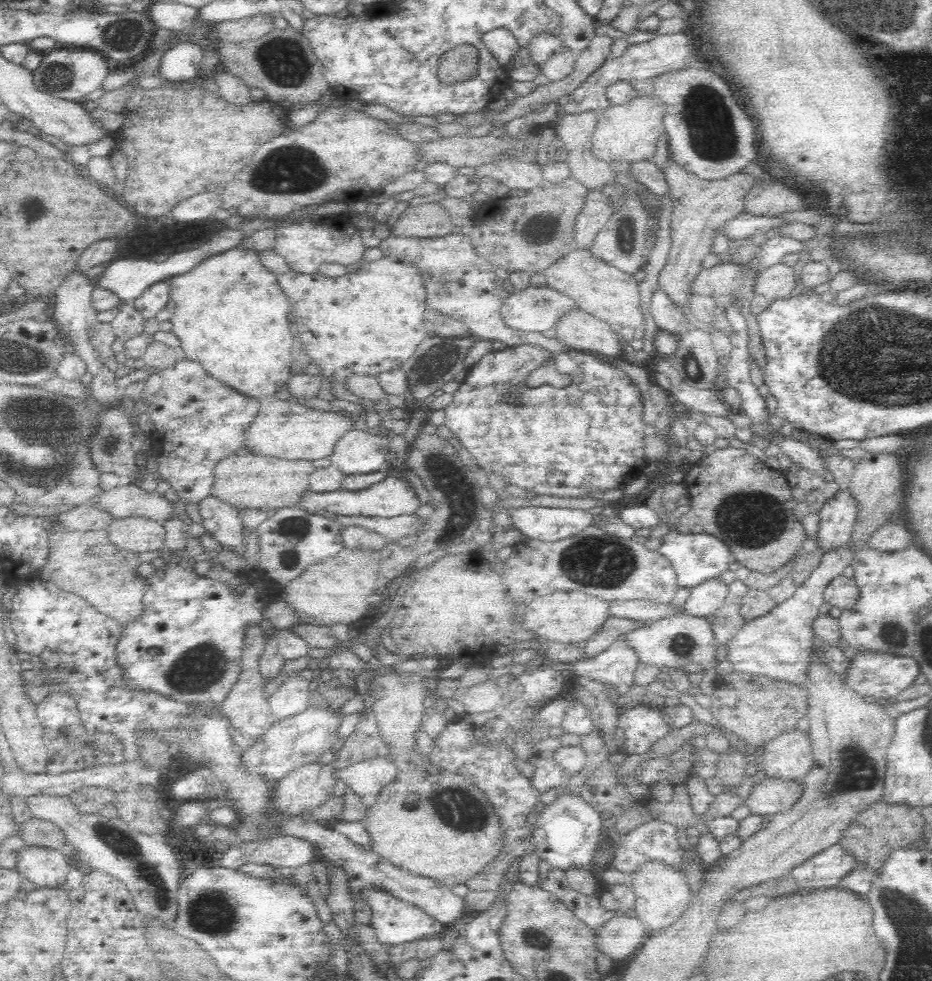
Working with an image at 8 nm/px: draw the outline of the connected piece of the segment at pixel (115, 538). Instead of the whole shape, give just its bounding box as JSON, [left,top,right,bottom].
[106,517,166,554]

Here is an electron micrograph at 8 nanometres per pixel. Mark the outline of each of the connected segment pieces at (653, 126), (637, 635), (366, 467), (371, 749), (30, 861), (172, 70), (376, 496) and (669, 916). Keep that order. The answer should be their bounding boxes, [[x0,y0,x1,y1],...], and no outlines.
[[591,95,665,163],[627,612,716,674],[329,430,390,475],[331,716,388,771],[15,846,69,888],[157,41,203,82],[298,476,421,518],[629,861,692,937]]

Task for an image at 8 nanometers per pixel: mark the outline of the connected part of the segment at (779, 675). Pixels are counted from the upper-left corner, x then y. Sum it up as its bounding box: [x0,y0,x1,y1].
[725,544,852,684]

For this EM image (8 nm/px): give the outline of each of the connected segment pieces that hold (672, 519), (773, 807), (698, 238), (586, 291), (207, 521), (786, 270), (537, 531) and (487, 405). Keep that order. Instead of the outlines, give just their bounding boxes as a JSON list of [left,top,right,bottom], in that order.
[[645,500,735,588],[745,777,803,817],[658,156,764,310],[544,249,645,328],[200,494,244,553],[752,263,797,302],[507,506,593,542],[444,345,650,498]]

